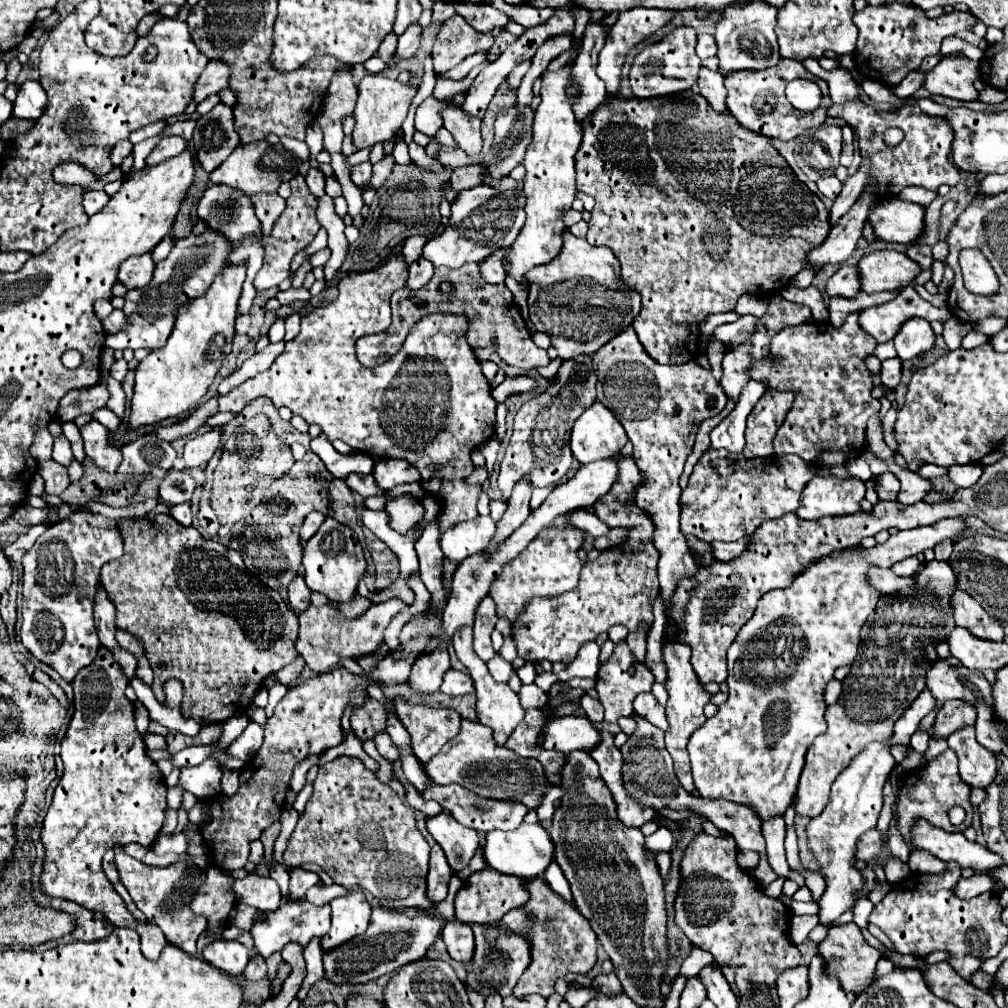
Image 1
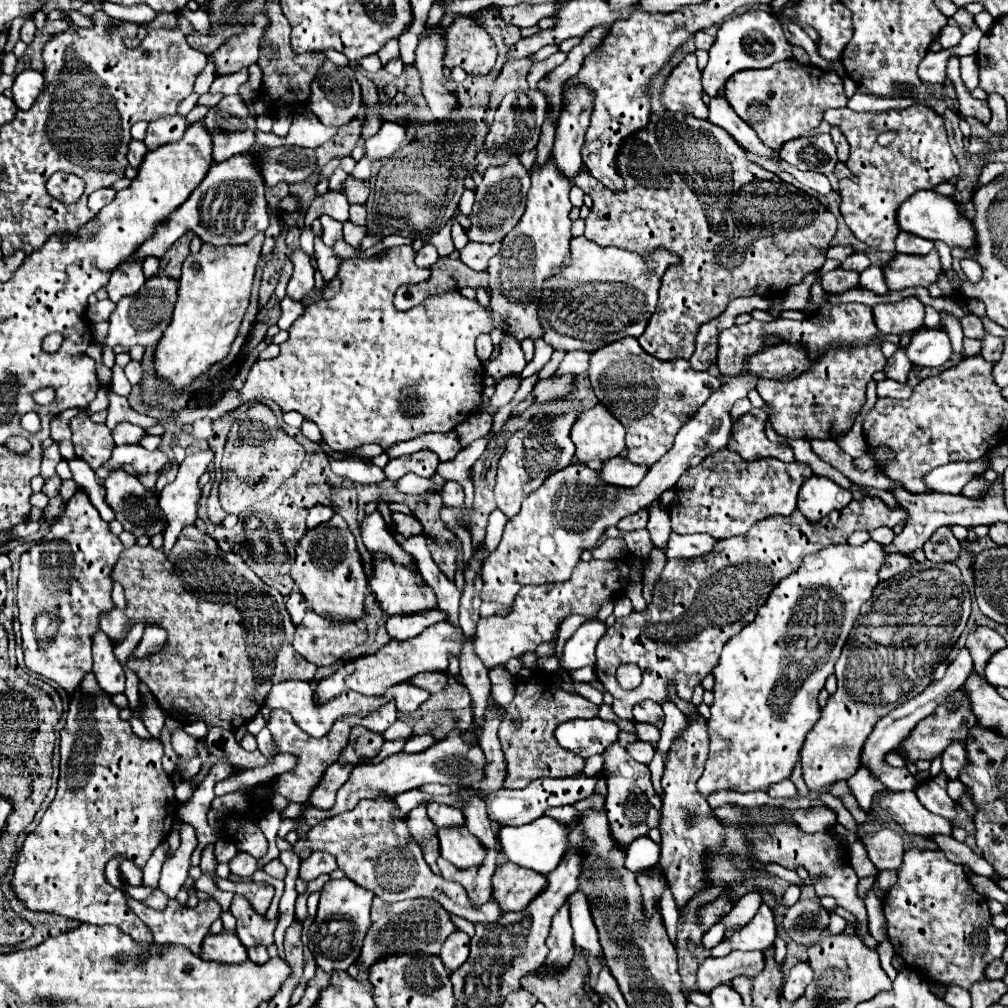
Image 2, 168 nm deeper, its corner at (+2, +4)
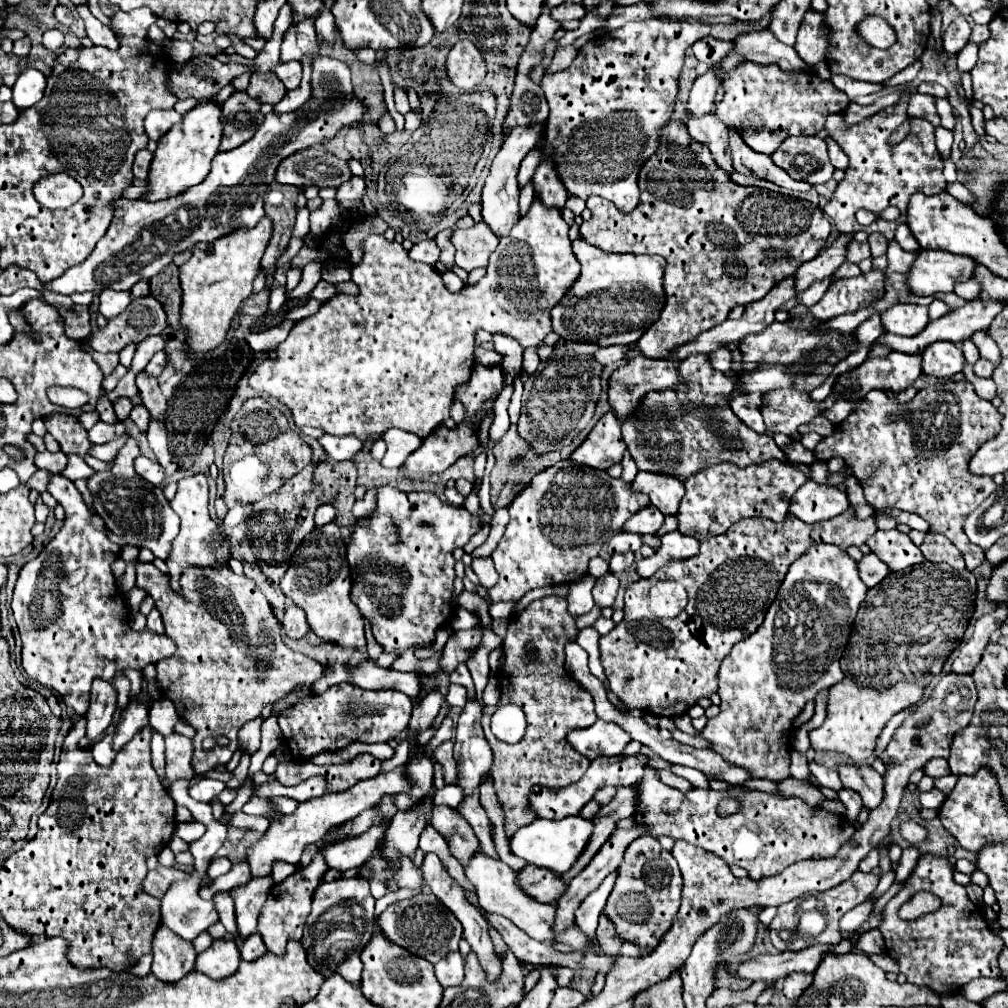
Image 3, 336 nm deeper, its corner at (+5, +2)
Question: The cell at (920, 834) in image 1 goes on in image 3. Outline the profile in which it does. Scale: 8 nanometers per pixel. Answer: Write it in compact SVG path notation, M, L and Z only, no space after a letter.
M839 764L837 768L843 788L855 790L863 798L863 806L873 810L883 798L883 776L877 774L869 764Z

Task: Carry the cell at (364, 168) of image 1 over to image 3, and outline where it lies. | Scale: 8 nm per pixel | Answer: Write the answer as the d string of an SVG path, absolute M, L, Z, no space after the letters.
M319 146L285 158L285 162L281 162L281 166L277 168L275 180L297 188L337 188L343 182L351 180L351 176L353 174L345 160Z

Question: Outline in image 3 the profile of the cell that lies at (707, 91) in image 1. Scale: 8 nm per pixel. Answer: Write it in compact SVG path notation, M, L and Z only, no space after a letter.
M729 130L729 154L733 158L735 170L739 170L739 172L753 174L757 178L769 180L787 190L811 190L811 186L807 182L797 182L783 168L775 166L771 156L749 150L749 146L745 146L743 138L735 130Z

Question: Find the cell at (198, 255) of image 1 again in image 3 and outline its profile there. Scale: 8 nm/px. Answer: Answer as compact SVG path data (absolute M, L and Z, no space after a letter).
M137 298L115 318L109 318L105 328L91 332L87 336L87 344L95 352L121 352L127 344L139 344L141 340L163 334L167 328L167 318L163 306L153 298Z

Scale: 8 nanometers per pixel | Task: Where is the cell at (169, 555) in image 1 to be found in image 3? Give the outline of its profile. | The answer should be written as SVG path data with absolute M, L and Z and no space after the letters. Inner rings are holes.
M141 564L137 566L137 586L143 588L153 600L157 610L163 616L165 632L169 638L177 642L177 658L169 658L165 662L157 664L157 676L159 676L159 688L165 696L169 696L175 702L179 718L189 722L195 728L193 738L193 770L195 774L203 774L207 770L213 770L217 764L227 764L231 756L235 754L235 740L239 728L257 716L261 716L261 710L265 706L275 704L281 696L285 696L289 690L293 690L299 682L311 686L317 678L321 678L321 664L307 658L305 654L293 652L287 648L279 636L281 624L277 622L267 598L261 594L257 584L249 580L247 576L229 574L229 568L211 568L211 570L187 570L181 578L183 594L177 596L171 586L169 578L161 574L153 564ZM207 738L229 738L229 746L215 746L213 750L205 752L201 748L201 742Z

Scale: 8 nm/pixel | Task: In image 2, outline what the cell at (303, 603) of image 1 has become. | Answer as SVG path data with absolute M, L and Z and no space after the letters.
M298 590L290 592L290 596L286 600L286 610L288 610L288 614L290 614L290 618L292 618L294 624L300 624L300 620L306 614L306 608L308 608L308 604L304 602L304 596Z

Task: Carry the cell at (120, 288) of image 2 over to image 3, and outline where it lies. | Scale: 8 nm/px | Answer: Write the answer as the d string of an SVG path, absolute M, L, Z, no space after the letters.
M103 290L99 294L99 312L105 318L113 318L113 316L121 314L125 310L125 306L129 306L129 302L131 302L131 294L129 292Z

